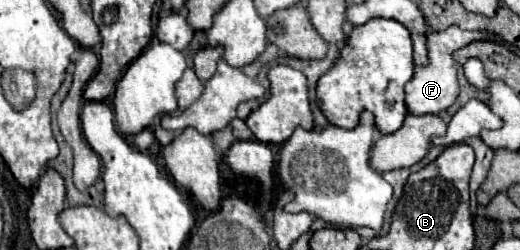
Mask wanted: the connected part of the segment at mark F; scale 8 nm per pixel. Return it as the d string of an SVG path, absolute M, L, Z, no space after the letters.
M450 26L444 32L430 32L428 34L428 66L416 68L414 78L406 84L406 106L410 114L422 116L422 114L440 114L448 110L456 98L458 98L458 80L456 80L456 60L454 52L458 48L468 46L476 40L488 40L486 32L464 32L458 26Z

